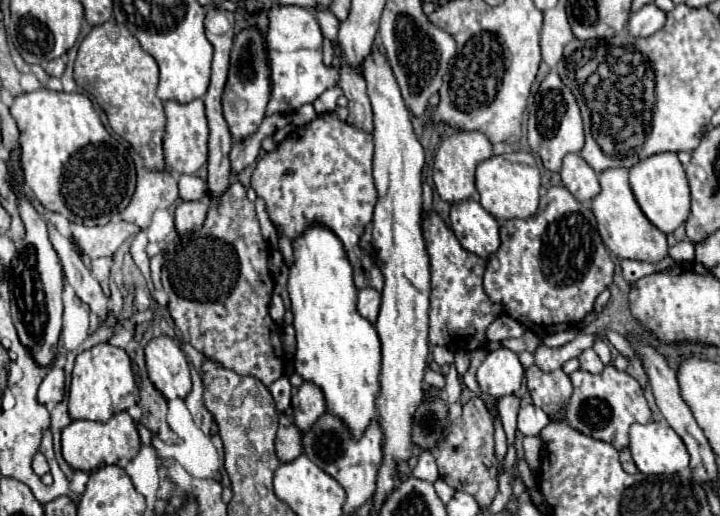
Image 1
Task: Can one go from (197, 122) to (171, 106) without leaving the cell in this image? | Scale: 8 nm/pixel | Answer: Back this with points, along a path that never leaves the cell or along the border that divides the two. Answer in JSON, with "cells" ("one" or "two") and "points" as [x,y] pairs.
{"cells":"one","points":[[192,116]]}

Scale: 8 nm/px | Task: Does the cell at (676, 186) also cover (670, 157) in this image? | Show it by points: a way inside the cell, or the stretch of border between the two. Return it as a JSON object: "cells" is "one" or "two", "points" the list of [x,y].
{"cells":"one","points":[[676,172]]}

